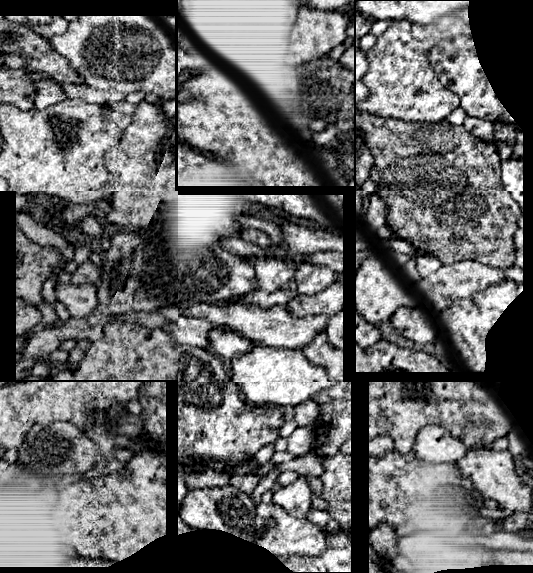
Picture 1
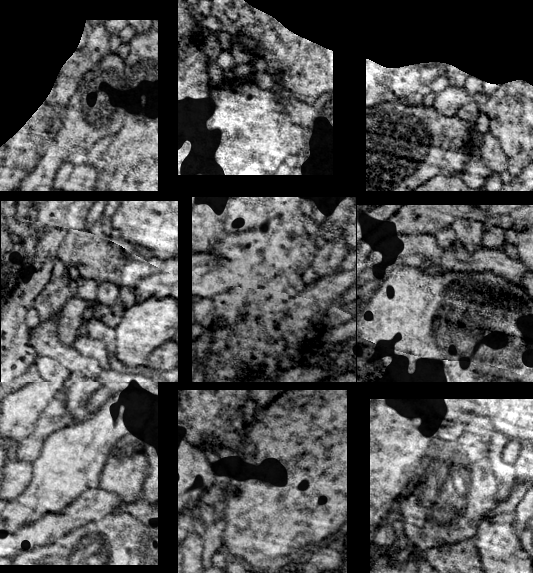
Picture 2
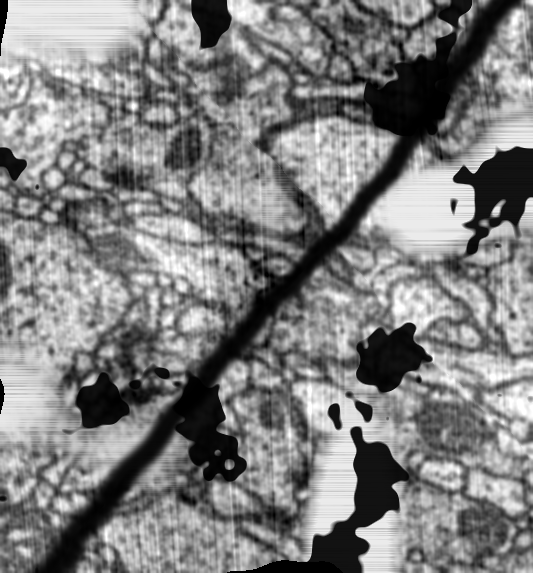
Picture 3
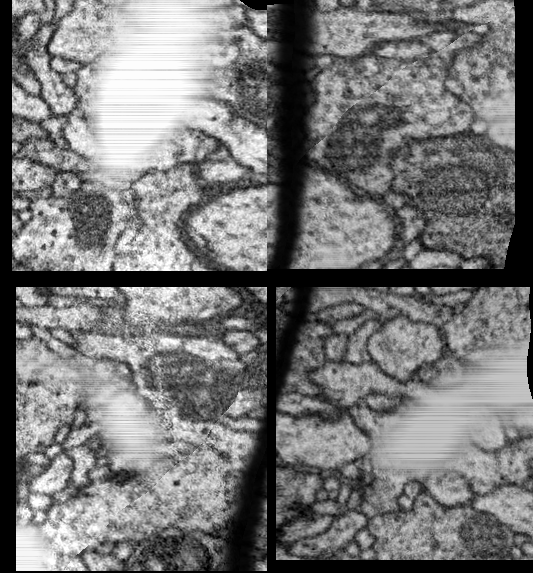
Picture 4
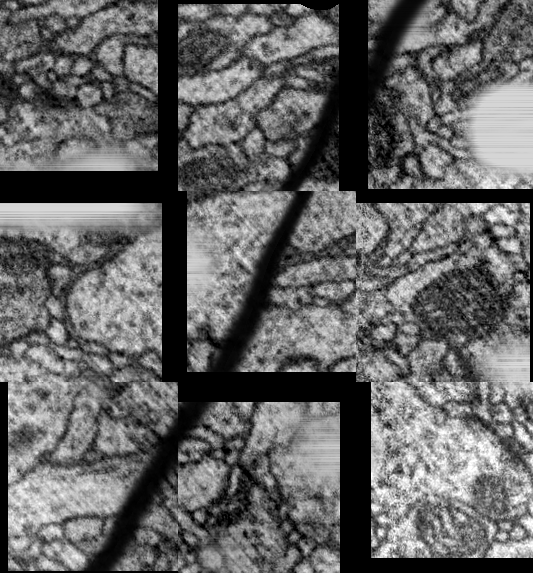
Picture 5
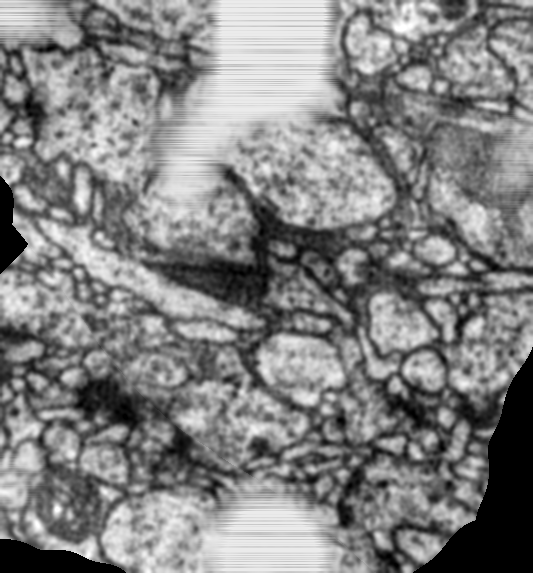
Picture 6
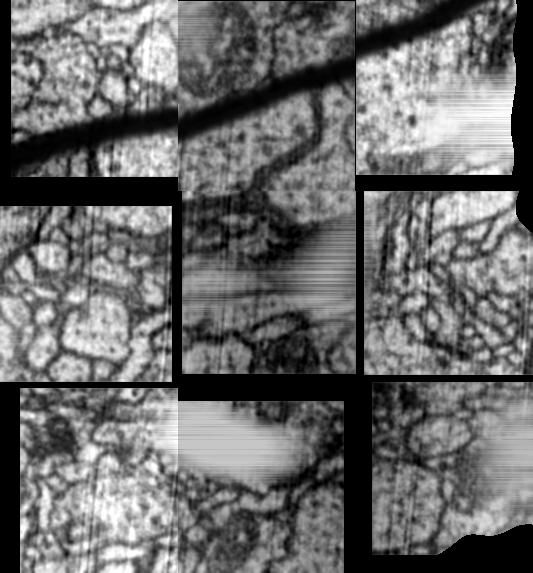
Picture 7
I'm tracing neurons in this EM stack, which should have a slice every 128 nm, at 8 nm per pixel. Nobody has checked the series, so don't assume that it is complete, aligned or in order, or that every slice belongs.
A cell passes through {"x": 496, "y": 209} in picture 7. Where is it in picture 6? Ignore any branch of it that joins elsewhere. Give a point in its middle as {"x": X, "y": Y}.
{"x": 172, "y": 298}

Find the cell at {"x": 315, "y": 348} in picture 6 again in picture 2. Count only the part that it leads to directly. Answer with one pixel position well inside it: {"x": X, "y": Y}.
{"x": 144, "y": 325}

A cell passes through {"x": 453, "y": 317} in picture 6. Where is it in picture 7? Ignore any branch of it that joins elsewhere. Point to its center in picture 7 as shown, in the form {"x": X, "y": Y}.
{"x": 46, "y": 345}

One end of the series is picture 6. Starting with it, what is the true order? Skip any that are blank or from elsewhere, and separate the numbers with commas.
6, 7, 1, 4, 3, 5, 2

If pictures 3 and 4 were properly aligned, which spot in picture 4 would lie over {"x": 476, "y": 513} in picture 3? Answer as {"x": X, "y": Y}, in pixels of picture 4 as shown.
{"x": 470, "y": 521}

